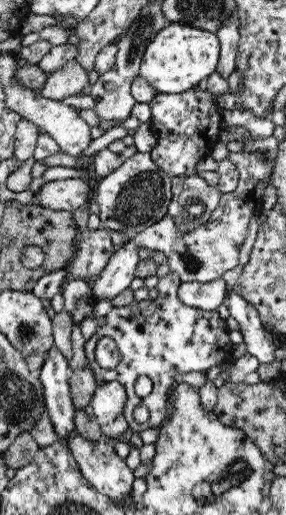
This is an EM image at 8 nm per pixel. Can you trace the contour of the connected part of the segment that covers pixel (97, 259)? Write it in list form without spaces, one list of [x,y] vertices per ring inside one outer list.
[[[78,226],[75,231],[74,254],[68,258],[68,262],[63,268],[66,275],[59,284],[59,291],[63,294],[71,280],[83,279],[88,284],[85,298],[89,298],[91,303],[95,303],[97,299],[92,294],[92,286],[112,258],[115,248],[107,229],[89,229],[88,226],[85,228]]]

